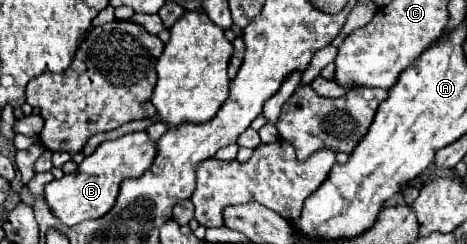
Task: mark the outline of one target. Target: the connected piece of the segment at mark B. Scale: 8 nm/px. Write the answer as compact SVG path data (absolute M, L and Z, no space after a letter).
M145 131L127 133L113 141L103 141L93 155L85 157L79 163L75 173L45 185L45 201L49 203L51 211L69 227L87 219L99 219L113 207L121 181L127 177L143 175L143 171L151 167L155 155L157 155L157 143L149 139Z

